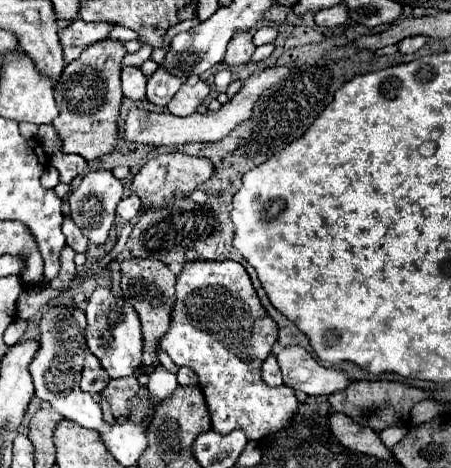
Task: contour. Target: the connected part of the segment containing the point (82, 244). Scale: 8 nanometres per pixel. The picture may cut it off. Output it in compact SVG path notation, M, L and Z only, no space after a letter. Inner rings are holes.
M65 217L65 221L63 221L63 233L67 237L67 245L71 245L77 253L85 253L87 241L85 241L81 229L77 229L77 225L73 225L71 217Z

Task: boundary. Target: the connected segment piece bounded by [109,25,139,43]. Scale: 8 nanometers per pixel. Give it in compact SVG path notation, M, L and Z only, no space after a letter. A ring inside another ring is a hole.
M113 27L111 33L109 33L109 39L117 39L117 41L129 41L129 39L137 39L139 35L137 33L131 33L131 29L125 29L125 27Z

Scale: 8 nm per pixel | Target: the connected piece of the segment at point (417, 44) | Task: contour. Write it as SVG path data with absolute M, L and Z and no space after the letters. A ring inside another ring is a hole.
M423 35L407 37L407 39L403 39L397 47L399 47L399 53L407 55L407 53L415 53L415 51L419 51L419 49L425 45L425 41L427 41L427 37L423 37Z

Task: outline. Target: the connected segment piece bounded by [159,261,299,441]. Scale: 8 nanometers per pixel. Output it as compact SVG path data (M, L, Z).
M187 261L177 277L175 297L177 301L173 305L171 325L165 337L161 337L159 347L177 367L189 367L197 373L199 387L211 413L213 429L221 435L233 429L243 429L249 441L257 441L269 433L277 433L277 429L285 429L285 425L293 421L299 401L295 391L289 387L269 387L261 381L261 365L277 341L277 323L261 305L245 267L237 261Z

